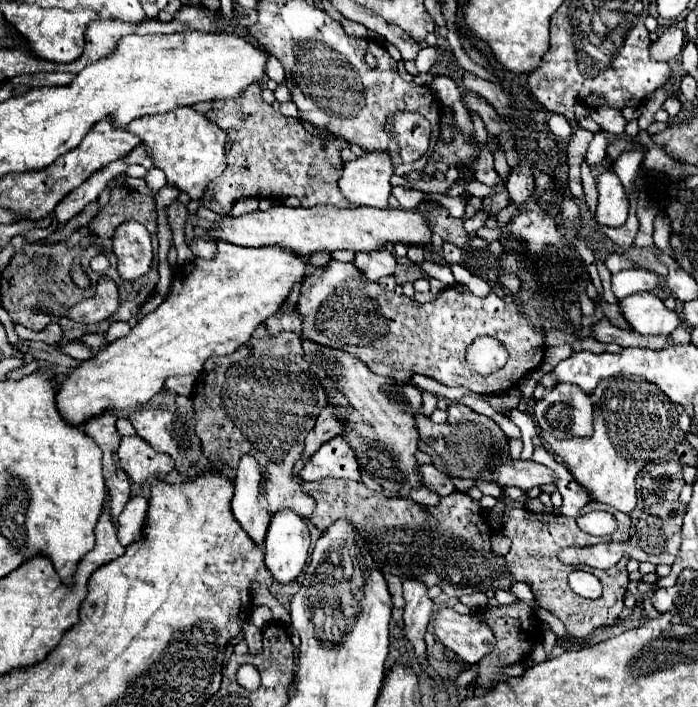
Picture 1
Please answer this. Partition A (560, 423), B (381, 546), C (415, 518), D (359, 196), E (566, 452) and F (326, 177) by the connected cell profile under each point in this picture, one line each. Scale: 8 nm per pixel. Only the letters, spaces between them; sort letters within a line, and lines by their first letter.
A
B C
D
E
F

